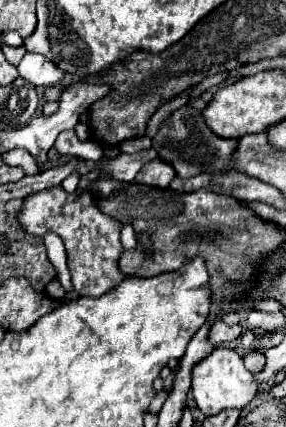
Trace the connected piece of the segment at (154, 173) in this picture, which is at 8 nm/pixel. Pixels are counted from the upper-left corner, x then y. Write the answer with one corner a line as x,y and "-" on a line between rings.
159,159
159,161
149,161
143,165
143,169
137,173
135,181
137,183
145,183
145,185
153,185
153,187
169,187
169,183
175,177
175,169
173,165
169,165
167,161

